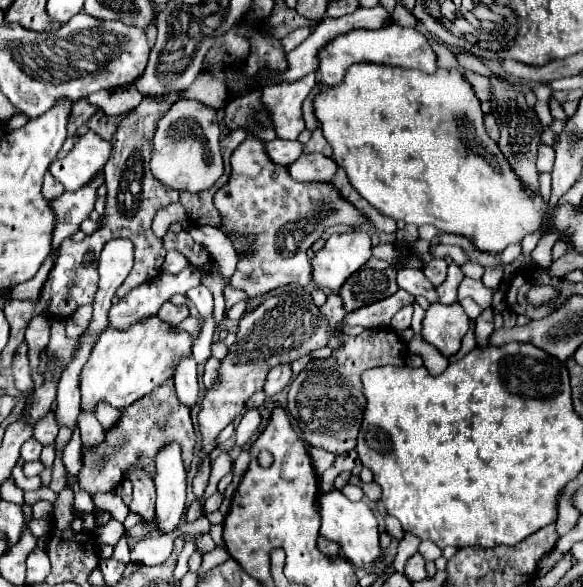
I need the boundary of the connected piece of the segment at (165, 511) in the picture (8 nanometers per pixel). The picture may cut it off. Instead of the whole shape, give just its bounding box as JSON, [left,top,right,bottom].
[156,445,186,533]

